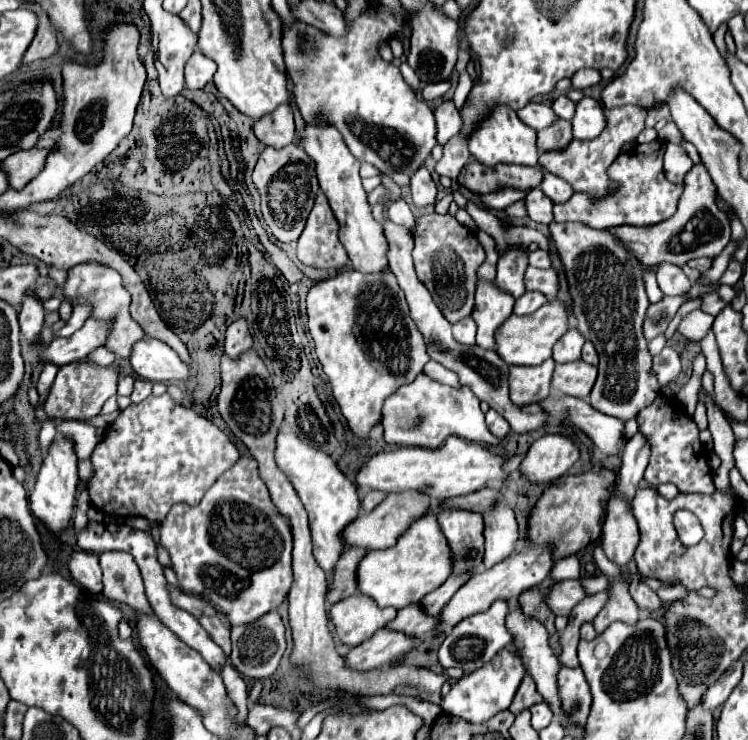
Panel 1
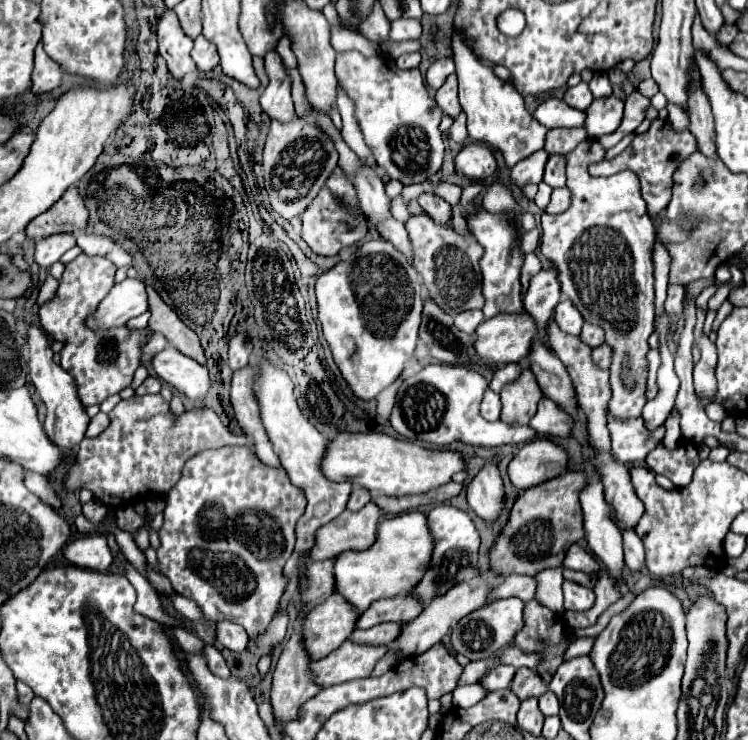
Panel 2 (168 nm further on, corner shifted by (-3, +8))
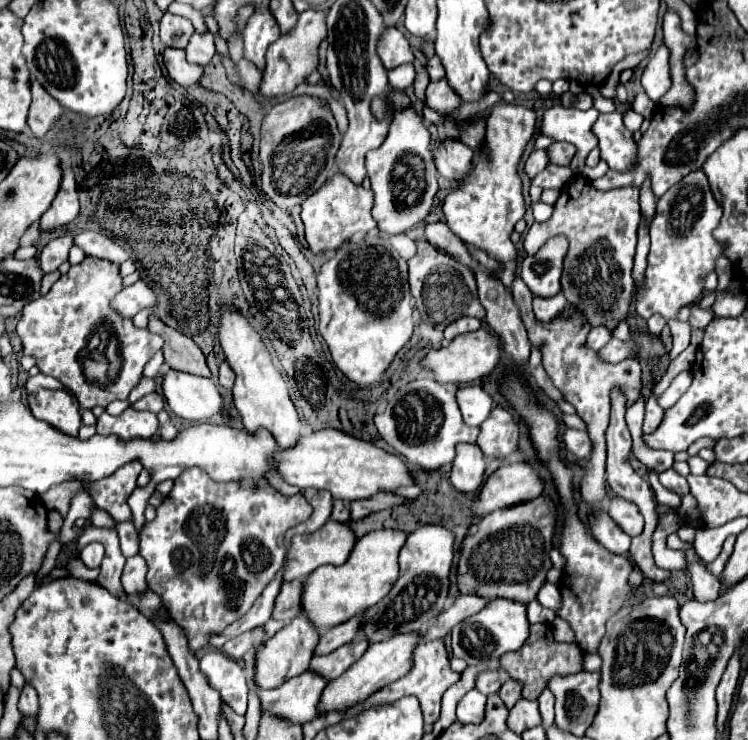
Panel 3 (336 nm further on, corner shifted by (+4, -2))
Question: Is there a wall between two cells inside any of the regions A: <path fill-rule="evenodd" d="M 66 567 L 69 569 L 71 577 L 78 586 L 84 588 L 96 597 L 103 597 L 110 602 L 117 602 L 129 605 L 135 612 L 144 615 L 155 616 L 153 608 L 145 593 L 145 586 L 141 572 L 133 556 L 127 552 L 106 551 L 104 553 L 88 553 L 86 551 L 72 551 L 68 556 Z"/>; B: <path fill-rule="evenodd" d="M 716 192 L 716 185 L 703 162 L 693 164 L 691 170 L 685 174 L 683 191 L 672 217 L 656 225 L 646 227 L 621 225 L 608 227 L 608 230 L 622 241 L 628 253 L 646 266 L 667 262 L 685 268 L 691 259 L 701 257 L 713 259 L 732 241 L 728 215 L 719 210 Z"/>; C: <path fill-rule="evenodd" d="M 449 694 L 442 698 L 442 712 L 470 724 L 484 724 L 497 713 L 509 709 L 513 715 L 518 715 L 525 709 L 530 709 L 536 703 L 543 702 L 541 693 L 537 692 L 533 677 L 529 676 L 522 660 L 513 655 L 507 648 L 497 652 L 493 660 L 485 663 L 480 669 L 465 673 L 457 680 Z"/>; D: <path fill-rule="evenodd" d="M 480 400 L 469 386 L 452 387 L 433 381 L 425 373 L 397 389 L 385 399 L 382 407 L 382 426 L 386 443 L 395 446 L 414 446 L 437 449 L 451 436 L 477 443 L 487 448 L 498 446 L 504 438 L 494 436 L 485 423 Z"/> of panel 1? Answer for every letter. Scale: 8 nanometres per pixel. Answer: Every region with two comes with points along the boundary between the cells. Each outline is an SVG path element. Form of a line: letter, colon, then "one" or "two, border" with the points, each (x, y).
A: two, border (98, 554), (101, 570), (101, 596)
B: one
C: two, border (526, 673), (518, 684), (508, 708)
D: one

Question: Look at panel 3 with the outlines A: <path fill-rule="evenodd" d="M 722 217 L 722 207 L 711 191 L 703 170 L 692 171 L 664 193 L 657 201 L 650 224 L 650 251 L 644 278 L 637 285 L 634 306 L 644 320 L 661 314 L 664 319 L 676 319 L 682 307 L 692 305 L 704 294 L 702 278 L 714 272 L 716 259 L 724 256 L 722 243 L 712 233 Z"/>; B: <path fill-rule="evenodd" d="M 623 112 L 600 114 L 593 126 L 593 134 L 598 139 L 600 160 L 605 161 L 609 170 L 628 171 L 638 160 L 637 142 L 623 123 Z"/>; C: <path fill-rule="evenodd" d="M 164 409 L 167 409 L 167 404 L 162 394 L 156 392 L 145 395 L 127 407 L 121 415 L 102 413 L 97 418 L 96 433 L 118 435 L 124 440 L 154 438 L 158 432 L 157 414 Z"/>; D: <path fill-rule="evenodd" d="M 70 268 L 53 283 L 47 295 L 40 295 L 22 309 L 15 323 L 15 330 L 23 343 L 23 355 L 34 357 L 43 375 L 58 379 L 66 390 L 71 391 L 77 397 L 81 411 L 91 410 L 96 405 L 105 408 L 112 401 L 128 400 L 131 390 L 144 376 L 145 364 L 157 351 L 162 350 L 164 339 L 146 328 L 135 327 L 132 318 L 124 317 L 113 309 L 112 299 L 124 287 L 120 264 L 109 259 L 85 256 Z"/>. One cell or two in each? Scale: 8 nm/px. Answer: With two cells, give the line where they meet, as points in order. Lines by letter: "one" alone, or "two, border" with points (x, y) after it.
A: one
B: one
C: two, border (131, 404), (137, 409), (149, 410), (156, 414)
D: one

